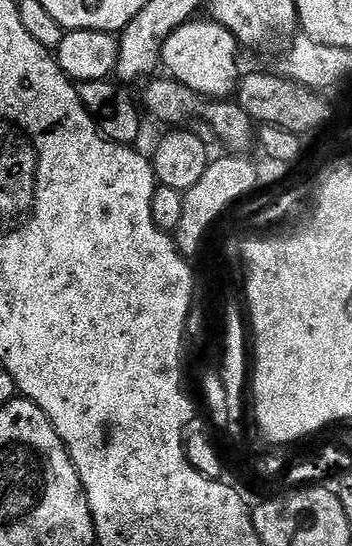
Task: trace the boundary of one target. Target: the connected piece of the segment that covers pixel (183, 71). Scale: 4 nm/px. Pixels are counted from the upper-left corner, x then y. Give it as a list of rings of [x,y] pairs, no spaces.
[[[189,21],[167,37],[163,45],[162,69],[175,81],[185,84],[185,88],[193,88],[193,92],[204,94],[206,98],[230,99],[236,93],[241,77],[239,41],[221,23],[199,21]]]

